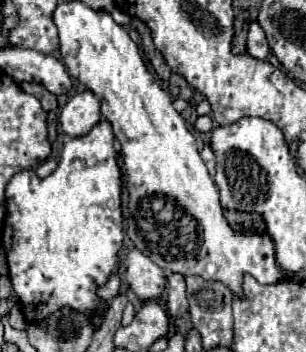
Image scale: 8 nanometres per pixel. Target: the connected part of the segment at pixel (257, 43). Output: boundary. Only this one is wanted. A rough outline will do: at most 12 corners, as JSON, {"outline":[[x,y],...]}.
{"outline":[[256,20],[248,30],[248,54],[264,60],[270,54],[266,34]]}

